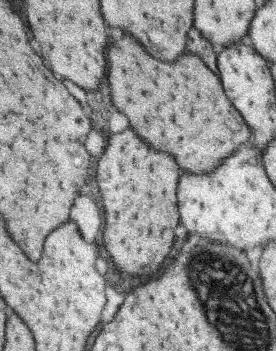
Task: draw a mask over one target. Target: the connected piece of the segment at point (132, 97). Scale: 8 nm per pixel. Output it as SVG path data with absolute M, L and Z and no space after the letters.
M125 35L109 47L109 85L113 105L127 115L141 139L173 155L185 171L211 173L251 135L243 116L225 97L219 79L197 55L181 55L175 65L167 65L149 57L137 39Z

